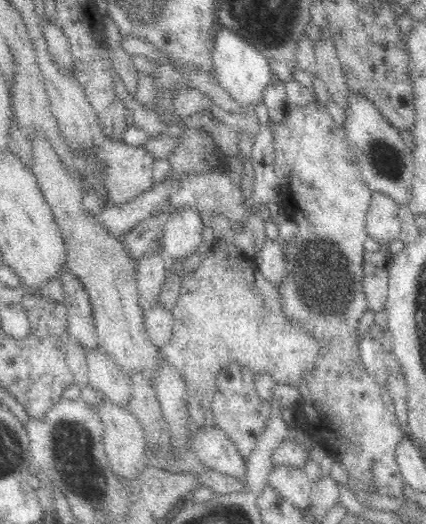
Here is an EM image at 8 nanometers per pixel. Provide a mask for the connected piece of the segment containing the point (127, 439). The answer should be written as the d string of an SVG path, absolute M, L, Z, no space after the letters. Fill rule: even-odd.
M104 399L98 407L98 413L102 419L102 435L104 435L106 457L108 457L108 463L116 475L132 481L146 467L144 430L136 421L136 416L128 411L127 406L114 405L108 401Z

